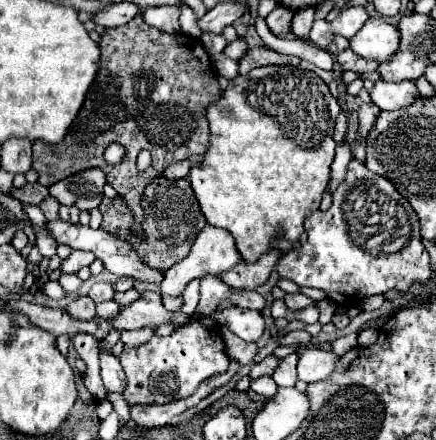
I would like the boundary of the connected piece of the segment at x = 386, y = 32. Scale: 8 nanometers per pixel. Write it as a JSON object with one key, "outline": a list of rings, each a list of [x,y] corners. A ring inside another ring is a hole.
{"outline":[[[371,16],[365,26],[349,38],[349,48],[361,56],[375,62],[385,62],[385,58],[393,56],[393,50],[397,50],[397,28],[389,24],[383,16]]]}

